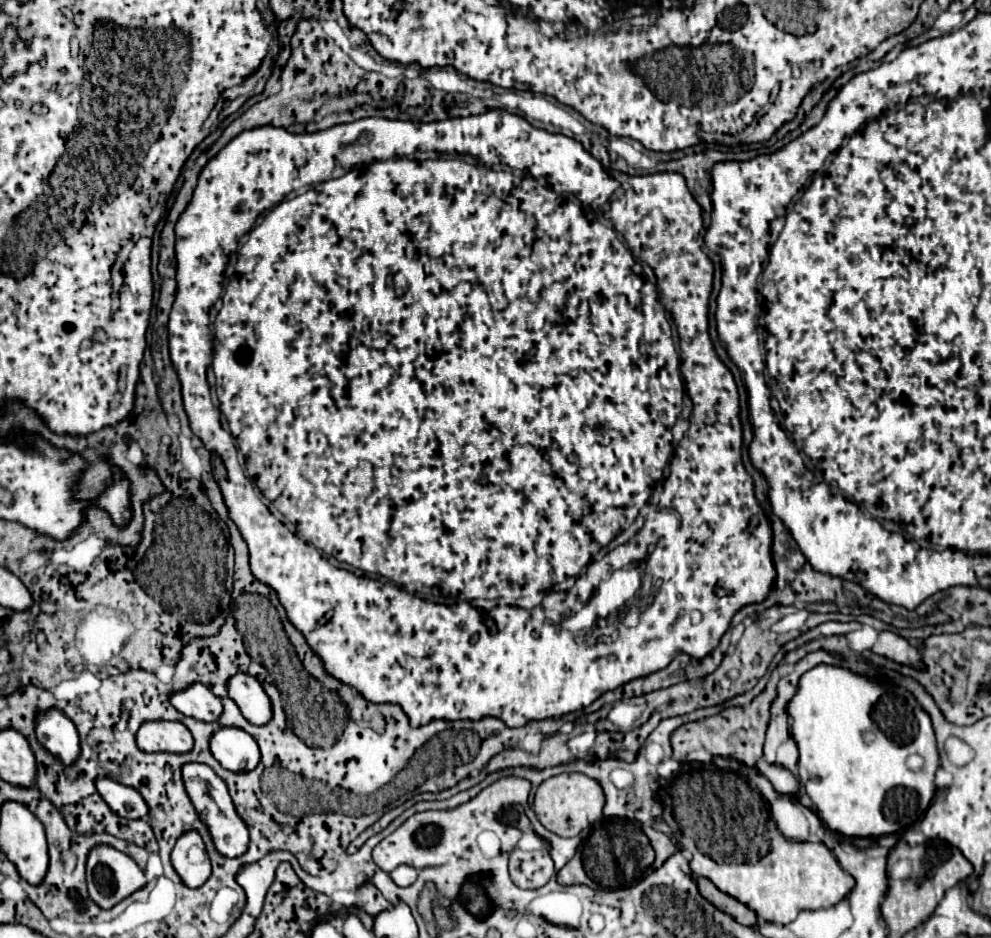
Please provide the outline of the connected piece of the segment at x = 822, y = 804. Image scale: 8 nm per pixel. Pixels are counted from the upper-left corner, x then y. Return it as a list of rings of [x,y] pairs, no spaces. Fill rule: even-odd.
[[[818,665],[802,675],[796,697],[788,705],[788,713],[792,717],[790,733],[800,749],[800,783],[828,829],[846,837],[882,837],[900,833],[924,817],[936,793],[934,773],[940,765],[940,757],[930,717],[920,705],[916,705],[916,699],[908,691],[884,687],[842,667]],[[870,729],[876,739],[868,745],[862,739],[862,733]],[[914,753],[924,759],[920,773],[906,767],[906,759]]]

